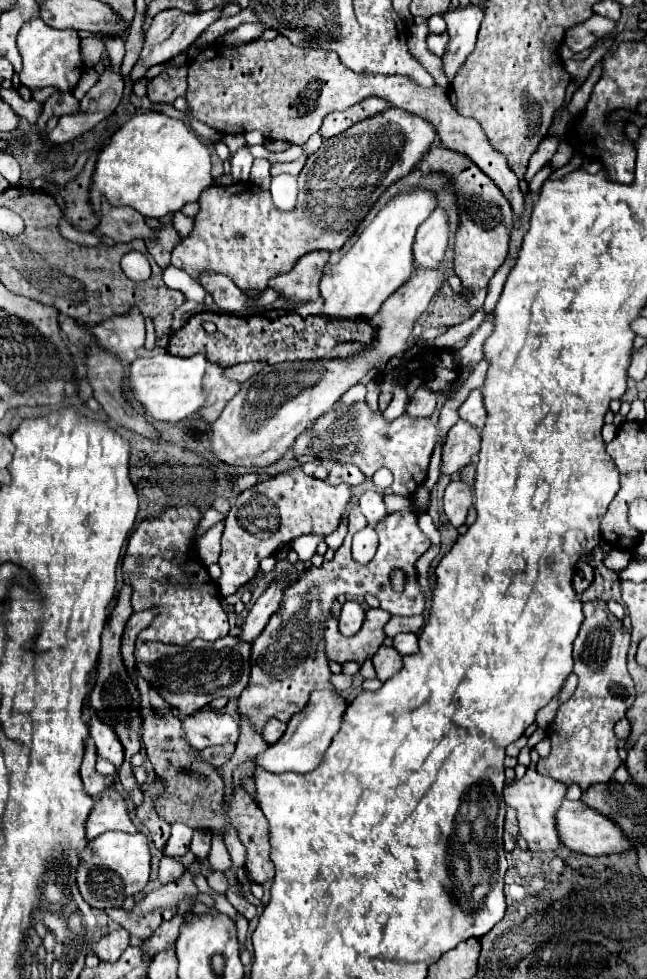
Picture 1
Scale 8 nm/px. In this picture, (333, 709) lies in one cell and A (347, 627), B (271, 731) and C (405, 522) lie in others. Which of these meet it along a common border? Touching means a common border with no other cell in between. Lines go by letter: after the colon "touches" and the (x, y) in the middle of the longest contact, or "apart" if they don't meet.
A: apart
B: touches (281, 736)
C: touches (308, 701)

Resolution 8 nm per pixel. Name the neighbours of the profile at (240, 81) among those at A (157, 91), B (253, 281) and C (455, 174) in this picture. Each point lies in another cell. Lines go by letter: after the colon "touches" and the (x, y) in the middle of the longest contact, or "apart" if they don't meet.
A: touches (186, 79)
B: touches (420, 117)
C: touches (483, 173)

